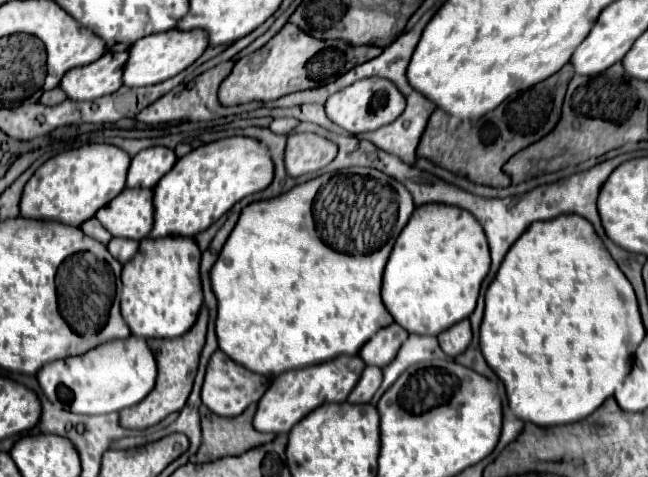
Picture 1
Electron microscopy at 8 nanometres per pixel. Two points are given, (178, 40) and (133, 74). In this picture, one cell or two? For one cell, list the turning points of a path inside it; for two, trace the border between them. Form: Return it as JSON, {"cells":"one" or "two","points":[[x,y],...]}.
{"cells":"one","points":[[156,67]]}

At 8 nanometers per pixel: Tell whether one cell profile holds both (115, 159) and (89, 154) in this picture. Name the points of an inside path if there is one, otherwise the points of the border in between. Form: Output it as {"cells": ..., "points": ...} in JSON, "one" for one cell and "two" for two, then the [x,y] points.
{"cells":"one","points":[[114,166]]}

